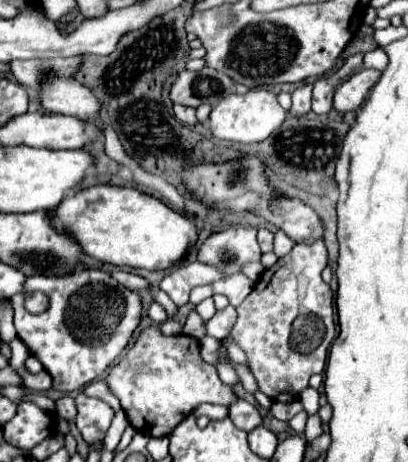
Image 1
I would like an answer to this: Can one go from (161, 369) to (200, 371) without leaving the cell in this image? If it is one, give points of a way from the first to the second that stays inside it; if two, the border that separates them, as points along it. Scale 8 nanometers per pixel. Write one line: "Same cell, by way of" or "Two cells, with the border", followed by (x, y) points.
Same cell, by way of (190, 380)

